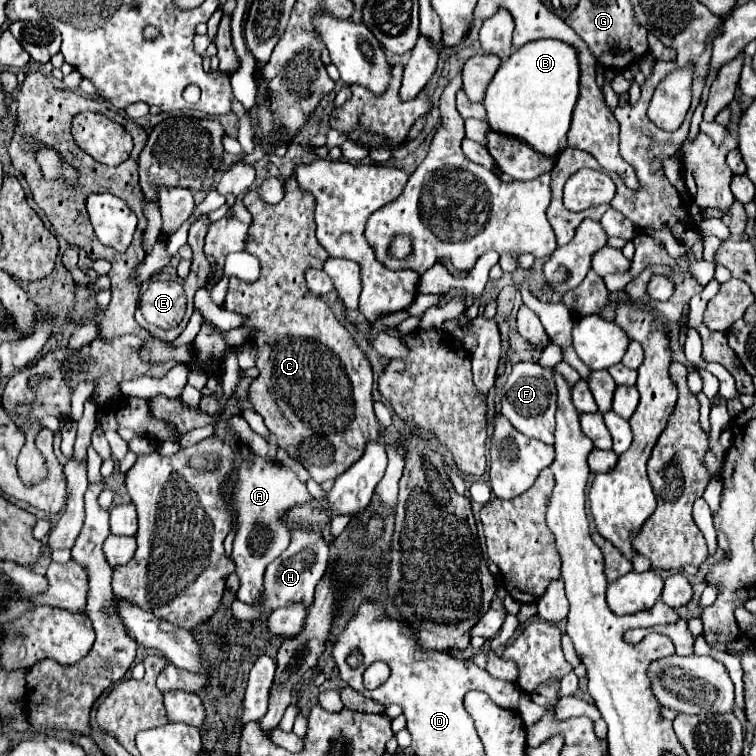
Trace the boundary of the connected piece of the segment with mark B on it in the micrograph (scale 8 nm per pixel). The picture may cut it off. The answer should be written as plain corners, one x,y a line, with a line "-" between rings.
554,39
526,43
502,61
484,93
482,105
490,129
528,143
544,157
556,157
566,139
572,109
578,99
578,77
580,71
574,47

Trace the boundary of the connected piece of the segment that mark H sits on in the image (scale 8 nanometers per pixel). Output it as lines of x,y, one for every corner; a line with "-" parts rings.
294,529
292,539
284,555
280,555
276,561
272,561
266,569
264,575
264,589
260,595
258,605
234,601
232,603
232,613
238,621
256,621
260,615
268,615
278,607
286,607
290,603
302,603
306,609
314,601
314,591
316,585
322,581
328,565
328,543
322,539
320,531
308,531
308,529

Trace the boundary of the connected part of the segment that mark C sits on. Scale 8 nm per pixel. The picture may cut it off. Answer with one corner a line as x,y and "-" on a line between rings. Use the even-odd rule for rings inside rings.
290,177
284,181
284,199
280,203
270,205
260,197
256,189
250,189
244,195
244,205
254,217
246,251
260,259
262,271
258,281
254,283
244,283
232,277
224,307
228,311
244,315
244,327
252,329
250,343
256,349
258,377
250,383
248,399
254,411
264,417
264,423
276,437
278,445
286,449
290,457
300,461
316,483
324,483
330,479
334,481
348,467
352,467
352,463
356,463
360,455
364,455
368,441
380,441
384,435
384,429
372,409
372,369
366,355
356,347
350,333
334,317
328,303
308,293
306,289
304,271
308,269
308,265
324,263
328,259
328,253
314,237
316,223
312,195
302,193
296,187
294,177

